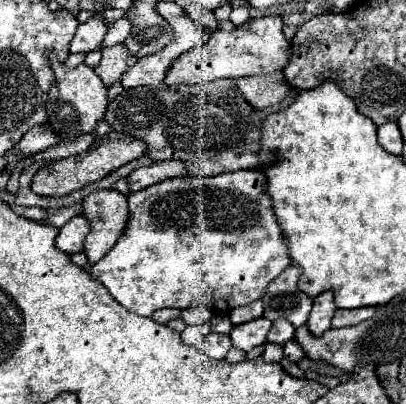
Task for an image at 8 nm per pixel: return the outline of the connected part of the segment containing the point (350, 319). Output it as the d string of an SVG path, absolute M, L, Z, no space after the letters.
M356 308L356 310L336 310L332 318L332 328L342 328L342 326L356 326L366 318L372 318L376 310L374 308Z

